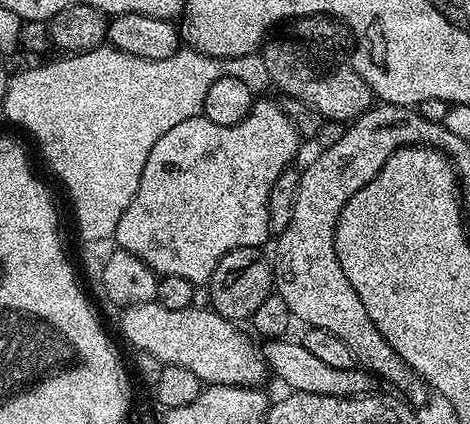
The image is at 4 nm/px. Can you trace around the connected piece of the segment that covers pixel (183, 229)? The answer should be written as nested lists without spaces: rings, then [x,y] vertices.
[[[266,98],[255,99],[250,113],[232,126],[216,126],[216,122],[212,122],[206,116],[193,116],[180,122],[180,126],[172,126],[172,130],[168,130],[168,134],[164,134],[164,138],[160,138],[156,142],[156,146],[152,146],[152,154],[148,154],[148,162],[144,166],[144,174],[140,178],[140,186],[136,190],[132,202],[128,202],[128,210],[124,210],[124,214],[120,214],[120,222],[114,231],[113,239],[118,240],[117,247],[121,251],[136,254],[136,258],[143,260],[152,271],[158,273],[159,277],[188,278],[188,282],[192,282],[195,286],[206,286],[209,285],[212,274],[216,270],[220,258],[224,258],[224,254],[237,248],[262,248],[265,245],[266,236],[271,235],[269,194],[273,183],[280,178],[283,171],[291,167],[292,161],[299,155],[300,135],[296,124],[290,120],[277,99],[275,101],[262,99]]]

